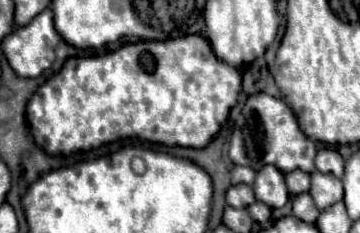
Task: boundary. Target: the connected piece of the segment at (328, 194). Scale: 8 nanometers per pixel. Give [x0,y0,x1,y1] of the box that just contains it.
[310,172,344,210]

